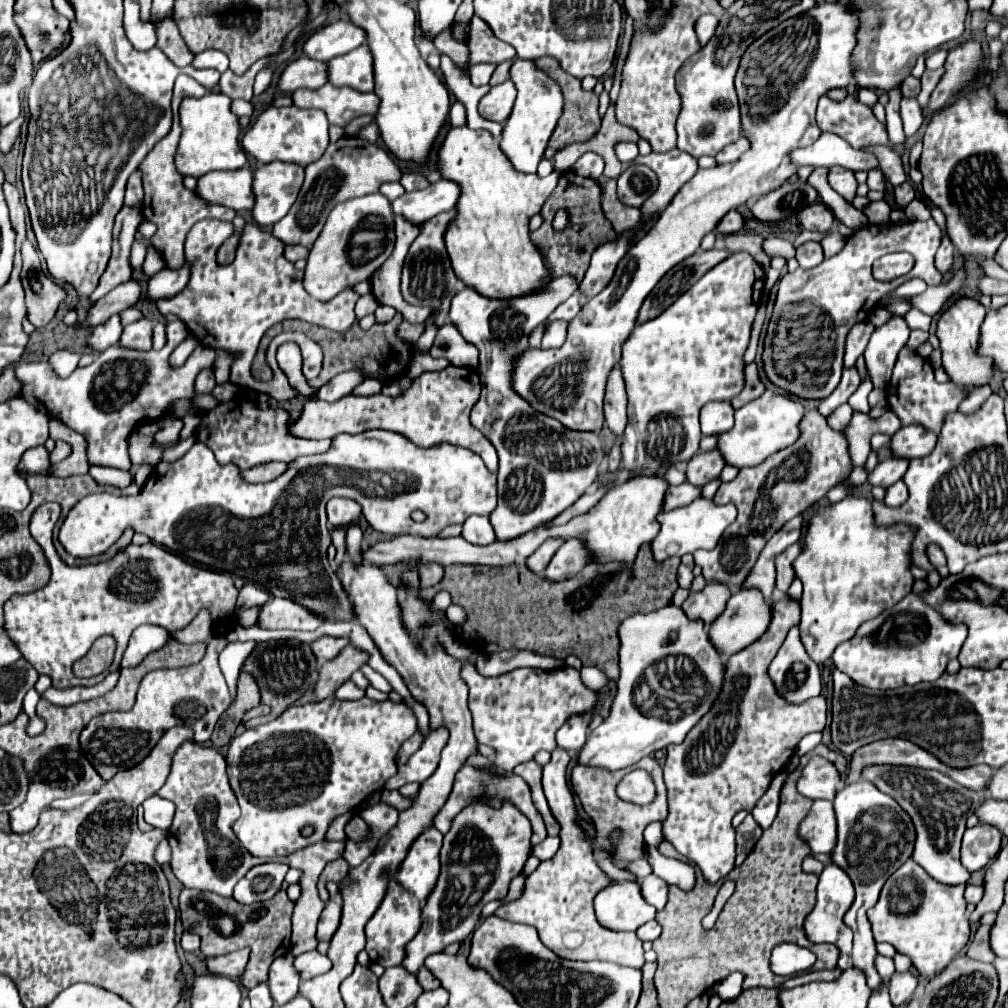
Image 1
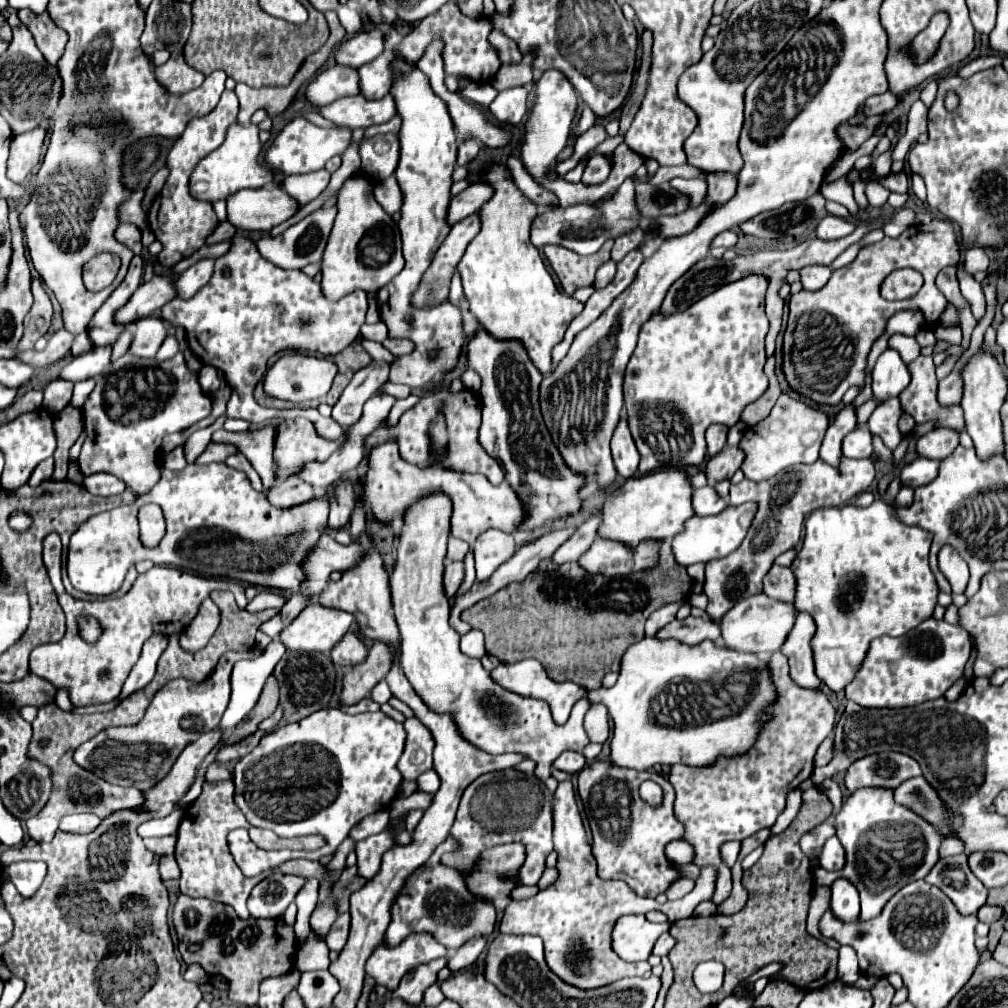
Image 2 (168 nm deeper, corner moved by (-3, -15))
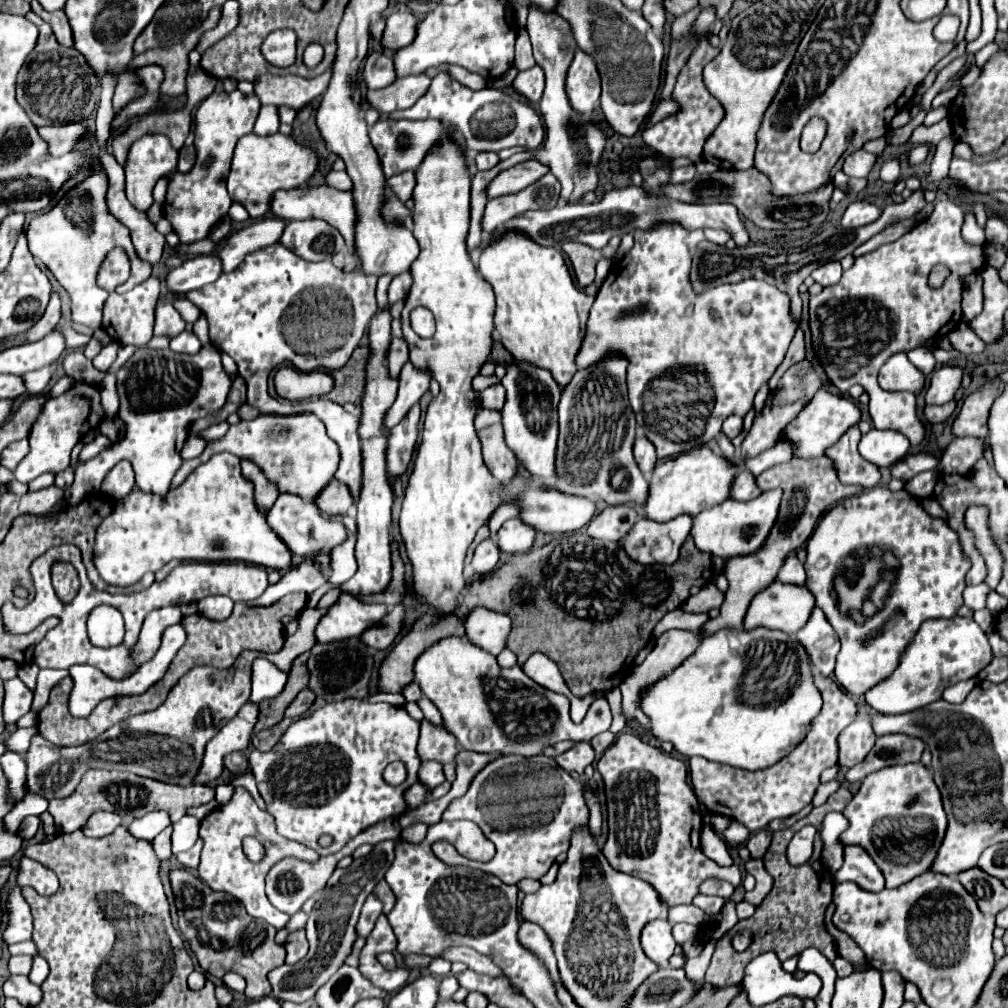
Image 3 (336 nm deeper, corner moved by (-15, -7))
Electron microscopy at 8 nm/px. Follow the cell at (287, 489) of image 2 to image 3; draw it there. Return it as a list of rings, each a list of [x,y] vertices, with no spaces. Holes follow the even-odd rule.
[[[332,479],[316,497],[314,497],[316,507],[326,513],[326,515],[344,515],[352,507],[352,495],[344,483]]]

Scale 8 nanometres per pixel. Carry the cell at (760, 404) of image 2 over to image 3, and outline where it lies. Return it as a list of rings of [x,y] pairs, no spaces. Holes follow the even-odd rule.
[[[798,329],[796,331],[796,335],[794,335],[794,339],[792,339],[792,343],[790,343],[790,347],[788,347],[788,353],[786,353],[786,359],[784,359],[784,363],[778,367],[778,371],[776,371],[776,375],[770,379],[770,391],[774,391],[776,389],[776,385],[778,385],[778,379],[786,373],[786,369],[790,369],[792,367],[792,363],[796,365],[796,363],[800,363],[800,359],[804,359],[804,333]]]

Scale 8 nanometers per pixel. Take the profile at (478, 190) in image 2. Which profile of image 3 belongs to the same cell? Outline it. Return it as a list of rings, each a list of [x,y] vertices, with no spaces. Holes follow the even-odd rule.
[[[528,159],[524,163],[518,163],[502,173],[498,173],[486,187],[486,197],[494,199],[500,195],[510,195],[516,191],[522,191],[524,187],[532,185],[534,181],[538,181],[540,177],[544,177],[548,173],[548,167],[544,167],[540,161],[536,159]]]

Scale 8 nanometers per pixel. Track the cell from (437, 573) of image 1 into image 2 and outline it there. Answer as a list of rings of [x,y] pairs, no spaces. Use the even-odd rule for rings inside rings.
[[[454,561],[454,563],[446,563],[446,571],[444,571],[444,587],[446,587],[446,595],[452,597],[458,587],[464,581],[464,561]]]

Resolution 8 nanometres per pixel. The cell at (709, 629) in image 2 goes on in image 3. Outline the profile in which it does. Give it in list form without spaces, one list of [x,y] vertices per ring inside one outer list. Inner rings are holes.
[[[668,629],[668,631],[664,631],[656,639],[656,643],[654,643],[652,651],[648,653],[648,657],[644,659],[644,663],[638,665],[638,667],[634,667],[632,673],[626,675],[626,679],[620,683],[620,691],[622,691],[622,713],[624,713],[626,719],[636,719],[640,725],[646,725],[648,723],[648,717],[636,707],[636,695],[638,695],[640,687],[646,687],[648,683],[654,683],[656,679],[660,679],[660,675],[666,675],[666,671],[672,671],[672,667],[678,667],[688,655],[692,655],[696,651],[696,647],[698,647],[700,641],[702,641],[700,629],[696,629],[696,631]]]

